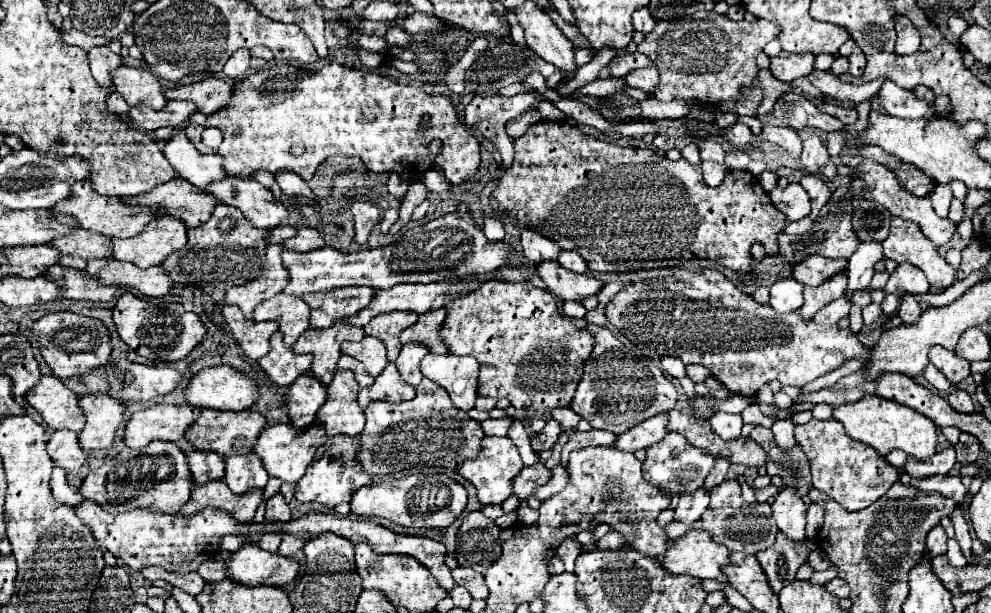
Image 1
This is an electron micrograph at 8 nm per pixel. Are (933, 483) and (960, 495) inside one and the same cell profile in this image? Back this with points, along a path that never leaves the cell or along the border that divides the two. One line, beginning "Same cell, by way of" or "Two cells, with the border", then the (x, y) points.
Same cell, by way of (959, 490)

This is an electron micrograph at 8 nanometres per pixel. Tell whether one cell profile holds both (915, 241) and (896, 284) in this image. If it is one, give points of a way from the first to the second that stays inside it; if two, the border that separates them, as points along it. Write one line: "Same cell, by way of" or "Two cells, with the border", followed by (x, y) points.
Two cells, with the border (899, 264), (908, 263), (921, 269), (927, 276), (932, 288)

